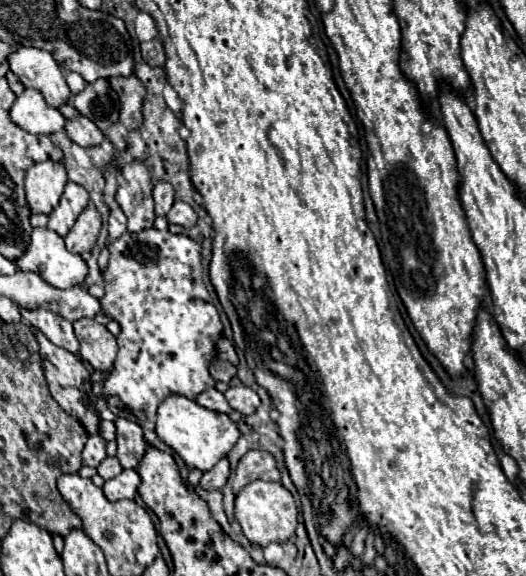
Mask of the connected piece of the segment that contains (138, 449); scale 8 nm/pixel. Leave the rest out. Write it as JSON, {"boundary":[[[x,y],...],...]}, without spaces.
{"boundary":[[[118,419],[116,421],[118,427],[118,459],[122,463],[124,469],[134,469],[138,471],[142,457],[148,451],[148,441],[144,439],[144,431],[138,423],[128,421],[128,419]]]}

